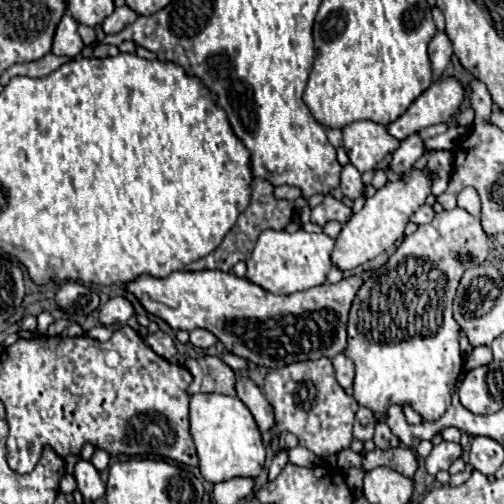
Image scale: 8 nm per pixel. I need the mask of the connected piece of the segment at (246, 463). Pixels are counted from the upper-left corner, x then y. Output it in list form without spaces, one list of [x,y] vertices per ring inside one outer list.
[[[194,394],[190,398],[190,434],[198,450],[200,472],[208,482],[216,484],[236,476],[260,476],[266,460],[266,446],[254,416],[240,398],[224,394]]]

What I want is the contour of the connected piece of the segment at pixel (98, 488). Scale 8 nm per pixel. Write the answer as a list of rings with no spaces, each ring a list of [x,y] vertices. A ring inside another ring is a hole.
[[[78,460],[74,464],[74,472],[72,476],[76,478],[78,482],[78,490],[82,492],[82,496],[86,500],[98,500],[104,496],[106,488],[104,488],[104,482],[98,474],[98,470],[92,466],[92,462],[86,462],[86,460]]]

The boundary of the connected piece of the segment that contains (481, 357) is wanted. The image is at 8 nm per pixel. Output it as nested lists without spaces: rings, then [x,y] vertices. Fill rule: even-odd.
[[[478,346],[472,350],[470,358],[466,360],[466,368],[472,370],[472,368],[478,368],[478,366],[484,366],[484,364],[490,364],[492,360],[492,352],[488,346]]]

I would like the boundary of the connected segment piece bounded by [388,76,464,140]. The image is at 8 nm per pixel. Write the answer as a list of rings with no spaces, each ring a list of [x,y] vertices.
[[[448,76],[442,80],[436,80],[410,104],[410,108],[392,124],[388,124],[388,132],[404,140],[410,134],[416,134],[420,128],[432,126],[432,124],[454,124],[454,118],[460,112],[460,106],[464,102],[464,86],[458,78]]]

